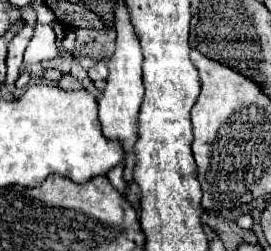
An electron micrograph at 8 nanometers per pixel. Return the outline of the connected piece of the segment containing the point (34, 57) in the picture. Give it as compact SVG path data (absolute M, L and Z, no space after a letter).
M36 23L34 27L34 35L30 39L30 45L24 53L24 61L26 63L40 63L46 59L54 59L58 57L58 45L56 45L56 35L52 31L50 25L44 23Z

